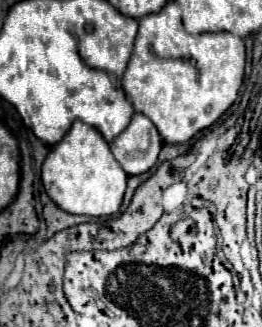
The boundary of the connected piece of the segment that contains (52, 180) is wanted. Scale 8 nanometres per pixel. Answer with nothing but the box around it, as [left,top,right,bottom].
[41,121,127,217]

